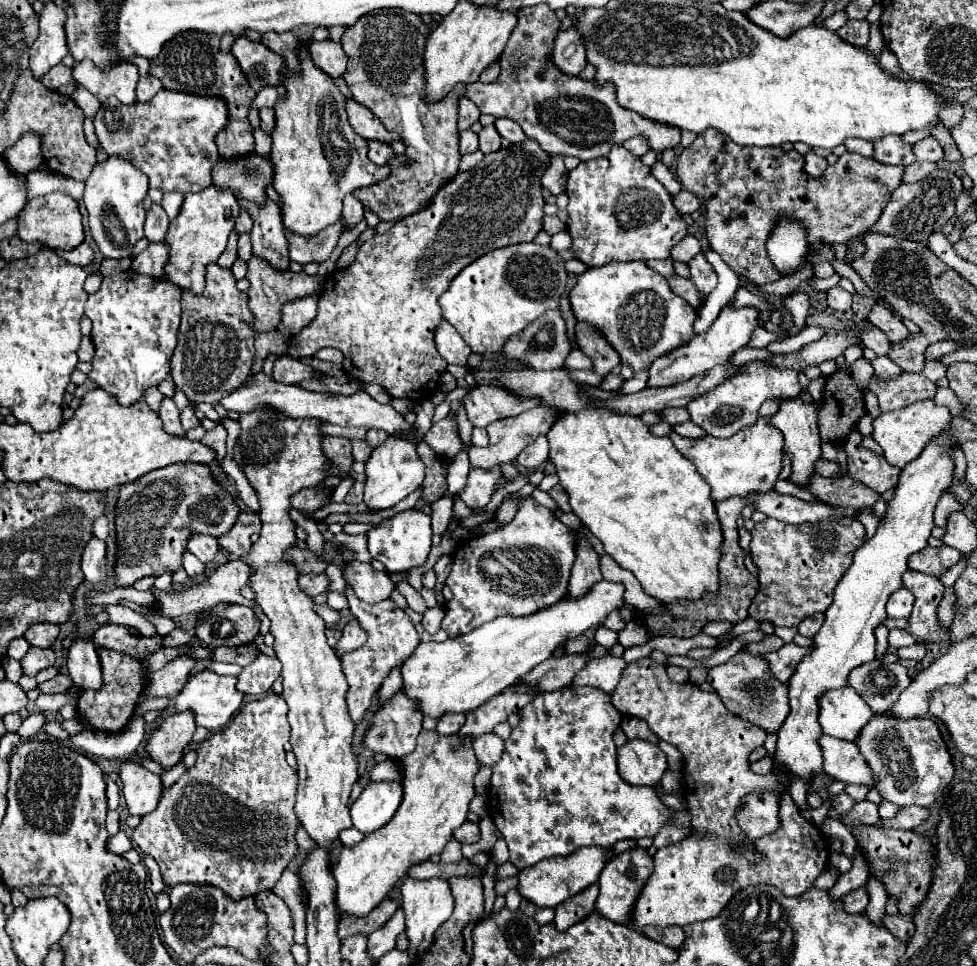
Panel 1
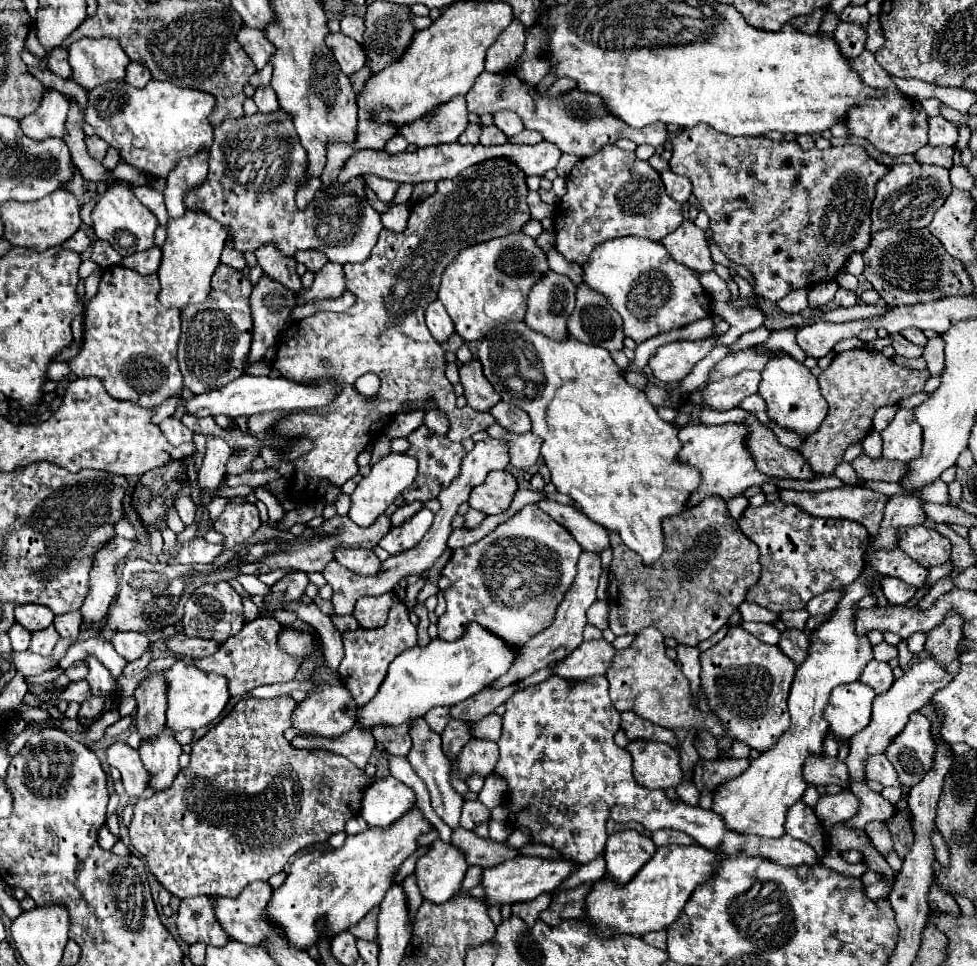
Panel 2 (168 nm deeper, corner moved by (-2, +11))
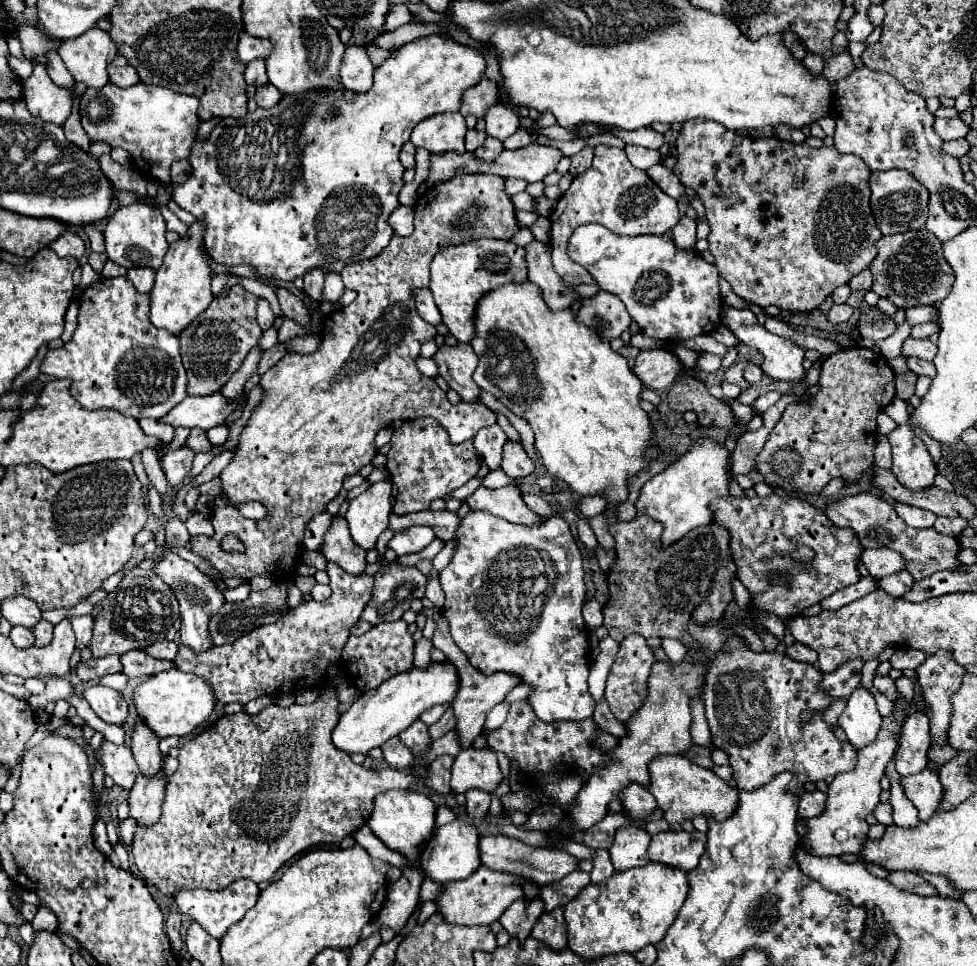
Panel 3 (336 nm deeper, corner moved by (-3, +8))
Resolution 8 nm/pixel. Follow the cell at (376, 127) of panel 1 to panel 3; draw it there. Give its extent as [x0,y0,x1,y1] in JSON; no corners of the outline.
[410,112,466,154]

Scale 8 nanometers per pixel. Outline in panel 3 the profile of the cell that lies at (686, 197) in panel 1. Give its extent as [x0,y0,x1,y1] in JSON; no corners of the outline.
[646,164,684,198]

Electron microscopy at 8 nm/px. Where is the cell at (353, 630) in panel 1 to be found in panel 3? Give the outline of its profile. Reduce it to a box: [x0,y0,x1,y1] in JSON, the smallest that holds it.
[362,564,428,626]

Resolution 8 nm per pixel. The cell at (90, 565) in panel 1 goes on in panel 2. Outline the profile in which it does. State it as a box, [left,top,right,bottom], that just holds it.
[79,537,133,625]

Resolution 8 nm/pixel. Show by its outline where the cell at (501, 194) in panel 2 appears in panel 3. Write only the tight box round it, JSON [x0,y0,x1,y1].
[192,174,518,580]

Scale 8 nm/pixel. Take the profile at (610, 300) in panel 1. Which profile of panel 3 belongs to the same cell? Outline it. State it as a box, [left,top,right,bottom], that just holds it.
[568,224,722,342]

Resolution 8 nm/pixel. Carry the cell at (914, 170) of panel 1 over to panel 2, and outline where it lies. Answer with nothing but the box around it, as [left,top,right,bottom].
[915,145,953,167]

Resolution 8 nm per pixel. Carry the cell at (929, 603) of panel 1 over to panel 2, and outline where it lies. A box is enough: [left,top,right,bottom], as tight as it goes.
[871,549,929,589]

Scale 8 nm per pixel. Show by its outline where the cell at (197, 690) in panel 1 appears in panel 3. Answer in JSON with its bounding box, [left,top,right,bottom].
[132,670,216,738]

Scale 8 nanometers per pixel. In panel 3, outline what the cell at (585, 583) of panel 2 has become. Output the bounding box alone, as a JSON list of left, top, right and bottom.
[432,614,520,748]

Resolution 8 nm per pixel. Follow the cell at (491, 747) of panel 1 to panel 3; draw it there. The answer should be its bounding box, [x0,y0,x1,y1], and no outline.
[452,748,502,792]

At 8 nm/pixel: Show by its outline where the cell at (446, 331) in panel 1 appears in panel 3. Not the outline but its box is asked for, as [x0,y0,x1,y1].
[412,288,442,324]

